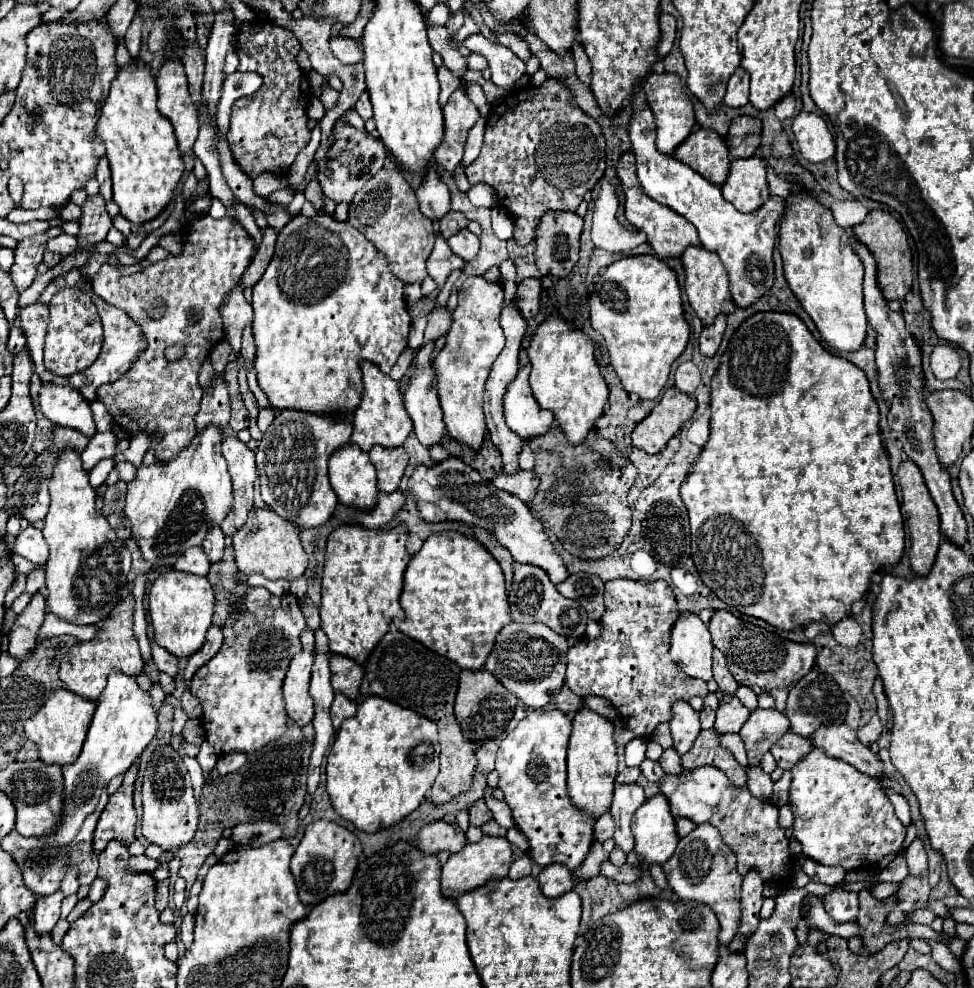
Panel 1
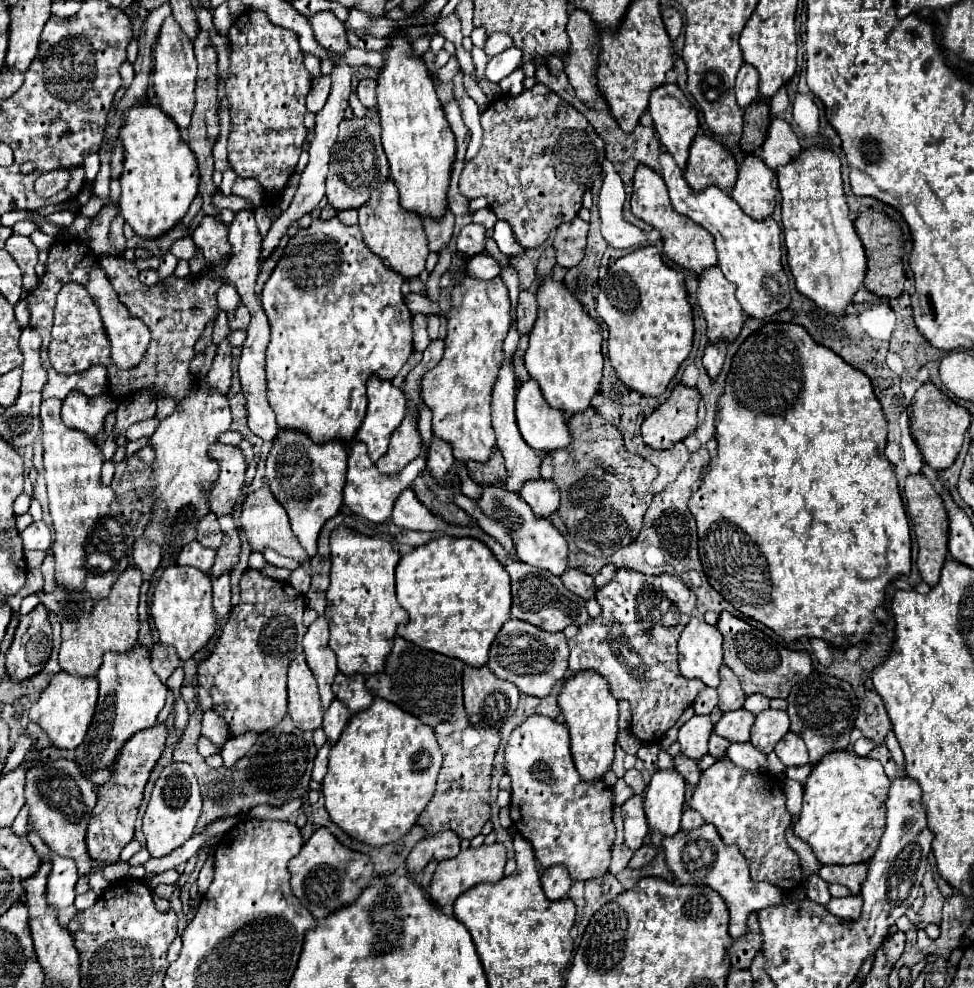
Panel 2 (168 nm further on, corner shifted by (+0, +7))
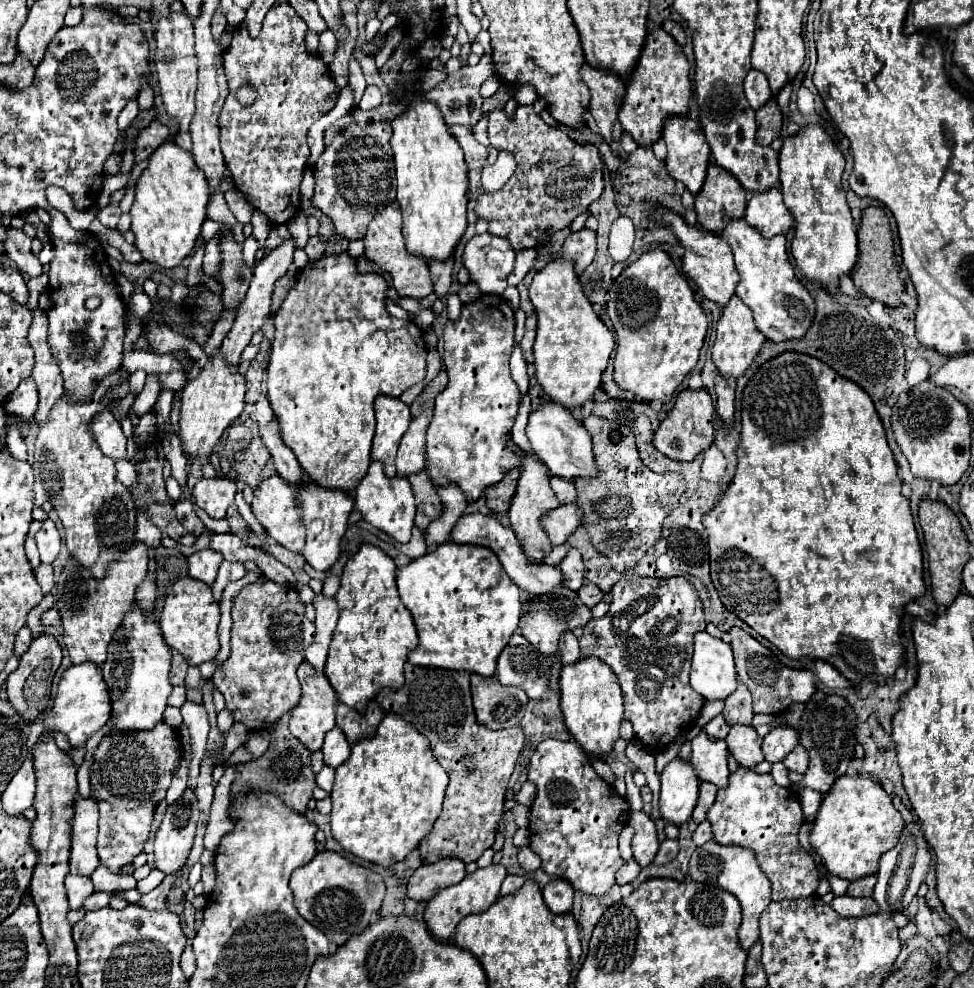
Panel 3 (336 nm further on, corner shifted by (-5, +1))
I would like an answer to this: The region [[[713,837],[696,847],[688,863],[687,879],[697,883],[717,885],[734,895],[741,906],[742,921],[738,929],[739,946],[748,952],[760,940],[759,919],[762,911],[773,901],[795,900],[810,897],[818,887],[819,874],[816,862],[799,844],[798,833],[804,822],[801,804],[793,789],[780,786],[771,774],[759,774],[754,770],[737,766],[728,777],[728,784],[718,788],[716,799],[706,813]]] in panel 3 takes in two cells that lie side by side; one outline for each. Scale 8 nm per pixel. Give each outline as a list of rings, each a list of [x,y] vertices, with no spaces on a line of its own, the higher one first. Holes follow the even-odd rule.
[[[743,766],[735,767],[728,777],[727,786],[718,788],[716,799],[707,810],[706,820],[712,827],[714,841],[723,846],[744,847],[755,854],[759,868],[770,882],[772,902],[795,900],[815,894],[819,882],[817,863],[812,854],[803,850],[797,836],[804,822],[801,804],[796,799],[795,791],[780,786],[771,774],[761,775]]]
[[[713,839],[707,840],[693,851],[688,863],[687,879],[717,885],[717,888],[731,893],[738,899],[742,912],[741,926],[738,929],[739,946],[748,952],[748,949],[760,940],[760,915],[767,909],[769,903],[772,903],[770,882],[759,868],[755,854],[744,847],[723,846]]]

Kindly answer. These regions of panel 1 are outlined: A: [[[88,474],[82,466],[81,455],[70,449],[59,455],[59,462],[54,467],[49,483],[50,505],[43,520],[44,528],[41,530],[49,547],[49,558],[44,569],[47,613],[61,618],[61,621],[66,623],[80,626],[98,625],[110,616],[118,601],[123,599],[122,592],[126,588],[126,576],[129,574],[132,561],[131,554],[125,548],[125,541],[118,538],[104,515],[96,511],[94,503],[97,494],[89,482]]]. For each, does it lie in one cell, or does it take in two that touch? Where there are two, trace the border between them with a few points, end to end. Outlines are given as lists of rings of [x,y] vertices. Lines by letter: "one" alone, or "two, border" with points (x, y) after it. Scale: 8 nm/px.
A: one

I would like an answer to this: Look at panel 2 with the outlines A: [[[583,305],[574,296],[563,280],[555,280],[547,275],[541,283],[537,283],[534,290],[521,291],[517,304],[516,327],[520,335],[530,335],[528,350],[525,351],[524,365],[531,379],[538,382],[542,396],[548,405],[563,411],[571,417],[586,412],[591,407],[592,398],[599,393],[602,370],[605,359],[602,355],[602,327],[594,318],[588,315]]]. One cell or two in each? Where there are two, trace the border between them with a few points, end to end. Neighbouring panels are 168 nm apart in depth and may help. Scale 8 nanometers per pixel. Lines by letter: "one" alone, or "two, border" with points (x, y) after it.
A: two, border (534, 290), (536, 318), (533, 326), (528, 331), (529, 333)

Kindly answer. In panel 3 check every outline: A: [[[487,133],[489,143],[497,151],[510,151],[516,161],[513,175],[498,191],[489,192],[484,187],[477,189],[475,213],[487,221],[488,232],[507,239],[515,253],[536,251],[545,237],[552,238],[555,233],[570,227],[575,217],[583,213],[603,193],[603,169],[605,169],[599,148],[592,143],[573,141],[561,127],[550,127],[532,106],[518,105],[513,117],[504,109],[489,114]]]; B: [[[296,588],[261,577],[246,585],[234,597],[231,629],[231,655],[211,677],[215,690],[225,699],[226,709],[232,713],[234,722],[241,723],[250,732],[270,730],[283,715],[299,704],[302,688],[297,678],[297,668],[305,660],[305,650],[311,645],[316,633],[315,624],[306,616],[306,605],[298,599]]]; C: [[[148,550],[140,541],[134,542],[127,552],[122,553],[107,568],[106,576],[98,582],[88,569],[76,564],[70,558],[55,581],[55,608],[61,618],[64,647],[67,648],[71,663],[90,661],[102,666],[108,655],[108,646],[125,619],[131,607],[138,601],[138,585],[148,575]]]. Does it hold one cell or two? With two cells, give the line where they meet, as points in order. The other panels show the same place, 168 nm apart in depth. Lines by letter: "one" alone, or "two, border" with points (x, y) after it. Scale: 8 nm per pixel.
A: one
B: one
C: one

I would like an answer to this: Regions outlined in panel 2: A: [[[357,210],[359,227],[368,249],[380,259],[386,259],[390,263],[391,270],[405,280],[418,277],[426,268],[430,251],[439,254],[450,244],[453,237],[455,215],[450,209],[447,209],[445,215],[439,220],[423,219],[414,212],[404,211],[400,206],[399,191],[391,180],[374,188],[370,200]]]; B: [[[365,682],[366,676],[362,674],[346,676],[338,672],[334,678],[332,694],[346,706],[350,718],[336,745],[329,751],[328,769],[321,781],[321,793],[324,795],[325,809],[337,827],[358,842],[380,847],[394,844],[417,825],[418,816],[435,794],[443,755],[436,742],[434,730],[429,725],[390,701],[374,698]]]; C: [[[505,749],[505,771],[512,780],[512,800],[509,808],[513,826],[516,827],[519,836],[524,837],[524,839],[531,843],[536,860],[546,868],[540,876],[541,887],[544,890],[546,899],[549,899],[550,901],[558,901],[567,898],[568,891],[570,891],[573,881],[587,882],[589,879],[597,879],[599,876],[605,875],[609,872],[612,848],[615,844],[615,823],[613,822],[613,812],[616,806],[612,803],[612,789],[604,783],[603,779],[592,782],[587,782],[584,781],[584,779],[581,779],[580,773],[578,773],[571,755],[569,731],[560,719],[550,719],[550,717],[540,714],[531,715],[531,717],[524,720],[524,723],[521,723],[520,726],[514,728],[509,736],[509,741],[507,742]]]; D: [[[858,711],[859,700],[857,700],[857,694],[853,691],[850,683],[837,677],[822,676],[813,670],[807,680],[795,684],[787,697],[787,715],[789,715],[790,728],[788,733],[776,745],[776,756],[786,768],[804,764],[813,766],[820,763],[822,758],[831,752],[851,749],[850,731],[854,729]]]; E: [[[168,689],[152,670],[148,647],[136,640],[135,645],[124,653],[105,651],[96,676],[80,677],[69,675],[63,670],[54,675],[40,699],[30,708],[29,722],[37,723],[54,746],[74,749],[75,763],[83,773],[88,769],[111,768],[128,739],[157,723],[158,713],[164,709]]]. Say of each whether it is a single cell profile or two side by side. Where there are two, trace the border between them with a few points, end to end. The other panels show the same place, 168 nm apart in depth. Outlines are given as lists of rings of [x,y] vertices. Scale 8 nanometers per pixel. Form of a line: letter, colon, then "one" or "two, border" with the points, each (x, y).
A: two, border (424, 219), (422, 227), (427, 247), (430, 250)
B: two, border (374, 698), (367, 707), (350, 718)
C: two, border (546, 868), (553, 864), (561, 864), (573, 880)
D: two, border (789, 731), (797, 734), (805, 744), (809, 763)
E: two, border (96, 676), (98, 695), (95, 709), (84, 738), (75, 750)

